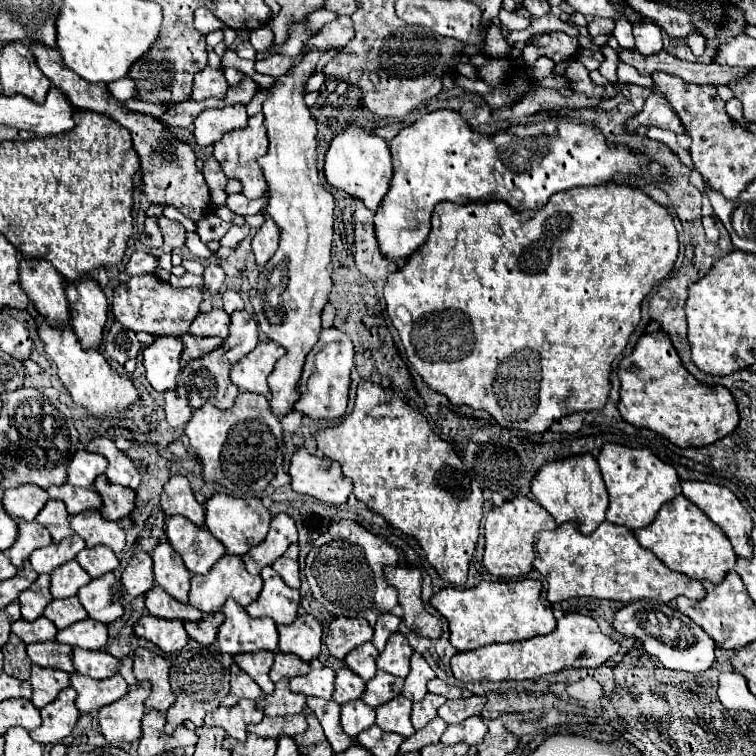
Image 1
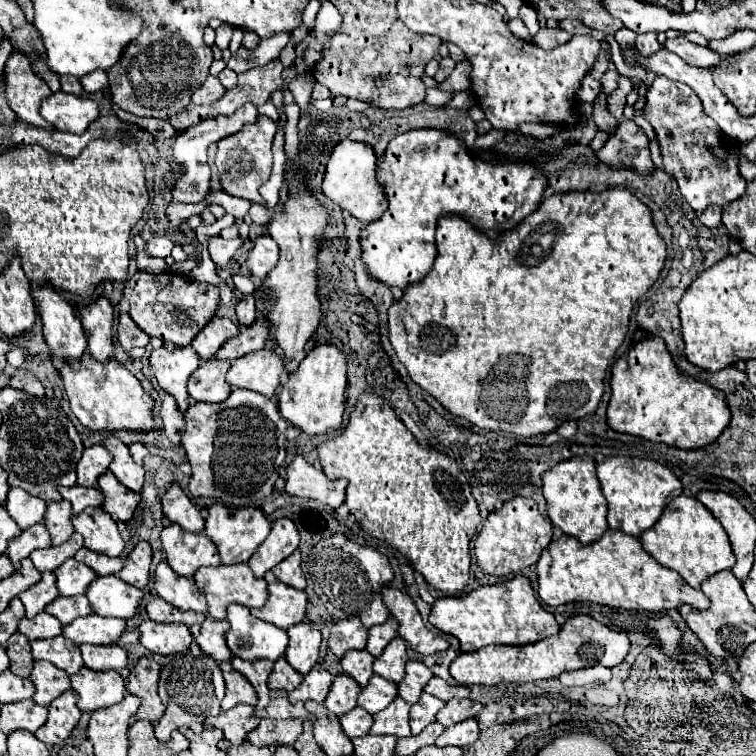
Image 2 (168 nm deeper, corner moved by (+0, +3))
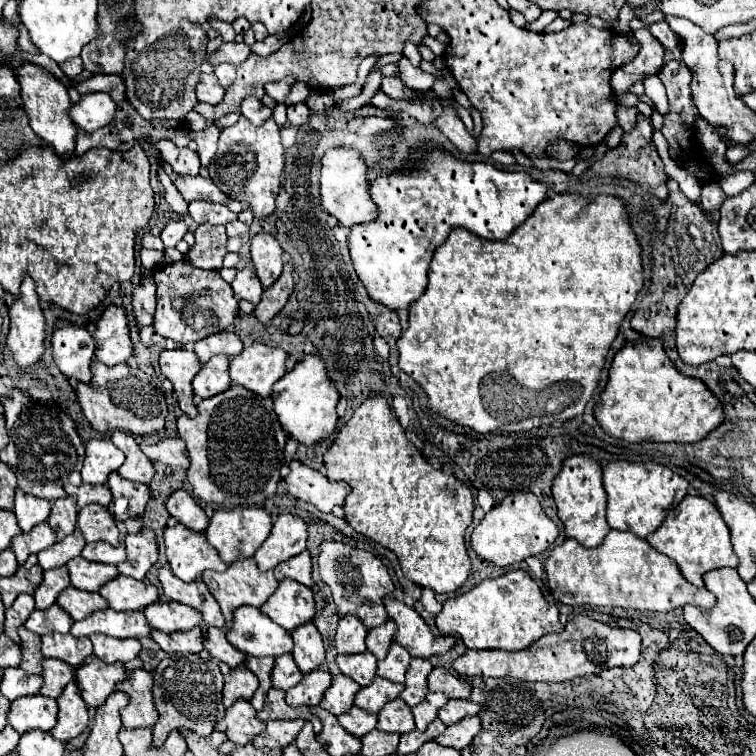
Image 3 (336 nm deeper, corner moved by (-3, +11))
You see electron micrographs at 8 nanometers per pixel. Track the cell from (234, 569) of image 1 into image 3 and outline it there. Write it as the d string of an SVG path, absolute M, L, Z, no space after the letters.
M249 558L249 560L239 560L237 564L231 564L225 572L205 572L203 574L203 582L207 584L209 592L213 594L213 598L219 602L221 606L221 612L225 614L225 620L227 620L227 628L231 628L233 624L233 612L239 608L239 606L263 606L265 600L277 590L279 582L277 578L273 576L273 570L269 572L259 572L257 568L257 562L255 558Z

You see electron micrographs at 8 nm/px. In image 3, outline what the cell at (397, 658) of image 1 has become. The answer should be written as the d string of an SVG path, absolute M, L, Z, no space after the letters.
M391 644L389 654L385 656L385 660L377 662L377 676L403 684L409 662L411 662L409 652L405 652L405 648L401 648L399 644Z

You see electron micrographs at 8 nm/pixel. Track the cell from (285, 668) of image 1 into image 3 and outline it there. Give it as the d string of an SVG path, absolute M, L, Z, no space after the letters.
M283 654L283 656L275 658L275 666L273 666L273 674L271 674L273 688L289 690L301 678L303 678L303 674L299 672L299 668L297 668L297 664L295 664L295 660L293 660L291 654Z

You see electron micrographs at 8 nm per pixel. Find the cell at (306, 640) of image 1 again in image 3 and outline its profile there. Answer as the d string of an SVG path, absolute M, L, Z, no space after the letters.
M313 622L303 624L301 628L295 628L291 636L295 640L293 658L303 674L309 674L311 670L319 668L325 662L325 646Z

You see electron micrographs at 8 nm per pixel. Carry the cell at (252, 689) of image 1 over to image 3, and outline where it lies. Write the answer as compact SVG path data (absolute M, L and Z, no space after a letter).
M221 664L221 674L225 678L225 686L223 686L225 708L229 708L239 698L249 700L259 686L259 680L245 666L239 666L233 670L227 664Z

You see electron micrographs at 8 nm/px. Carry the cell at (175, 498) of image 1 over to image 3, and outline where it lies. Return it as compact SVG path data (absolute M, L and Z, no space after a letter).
M177 490L169 496L167 510L173 518L177 518L177 522L181 522L193 532L203 532L209 524L209 518L203 508L185 490Z

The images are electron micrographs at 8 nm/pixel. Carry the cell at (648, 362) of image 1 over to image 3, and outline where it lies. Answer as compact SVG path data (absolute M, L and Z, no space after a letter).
M659 338L625 344L615 354L607 386L593 412L605 434L631 444L699 442L723 420L721 402L701 380L683 376L675 370Z

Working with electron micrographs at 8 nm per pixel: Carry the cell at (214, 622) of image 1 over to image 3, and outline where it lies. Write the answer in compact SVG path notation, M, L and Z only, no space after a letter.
M209 628L207 630L207 638L205 638L205 648L209 650L209 654L225 664L229 664L229 668L237 668L245 662L245 654L237 652L237 648L233 648L227 638L227 628Z

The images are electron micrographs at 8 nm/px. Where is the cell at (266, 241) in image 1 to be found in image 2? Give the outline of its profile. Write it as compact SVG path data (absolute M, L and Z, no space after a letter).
M264 234L264 236L258 236L256 242L254 242L254 248L250 250L248 254L248 268L252 272L252 276L256 278L264 278L278 262L278 244L272 240L270 234Z

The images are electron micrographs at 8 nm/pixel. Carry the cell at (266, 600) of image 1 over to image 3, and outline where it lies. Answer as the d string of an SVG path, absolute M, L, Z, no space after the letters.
M283 580L279 588L269 596L269 600L261 606L261 610L281 628L293 632L301 624L313 620L313 592L307 586L297 584L295 580Z

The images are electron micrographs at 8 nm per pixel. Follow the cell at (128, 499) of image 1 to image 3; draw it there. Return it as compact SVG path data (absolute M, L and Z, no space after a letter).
M113 472L109 476L109 488L113 492L113 498L121 498L125 496L129 500L129 518L139 518L145 510L145 504L149 502L149 486L139 484L139 482L131 482L131 480L123 480L117 472Z

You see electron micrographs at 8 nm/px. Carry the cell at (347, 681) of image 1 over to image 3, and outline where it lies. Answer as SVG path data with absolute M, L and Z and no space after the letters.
M337 674L331 682L331 686L327 688L323 700L321 700L321 708L339 716L343 712L347 712L351 706L353 706L353 698L357 694L361 686L359 684L353 684L353 680L349 680L347 676L343 674Z

